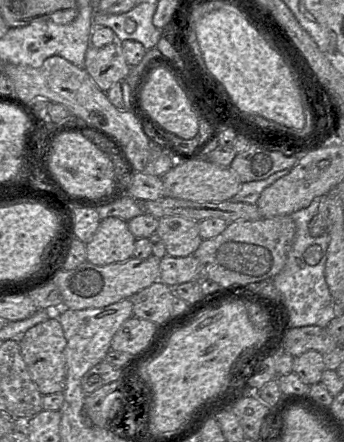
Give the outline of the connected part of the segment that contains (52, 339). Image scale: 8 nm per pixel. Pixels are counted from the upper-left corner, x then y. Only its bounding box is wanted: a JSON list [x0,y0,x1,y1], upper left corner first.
[19,313,66,395]

